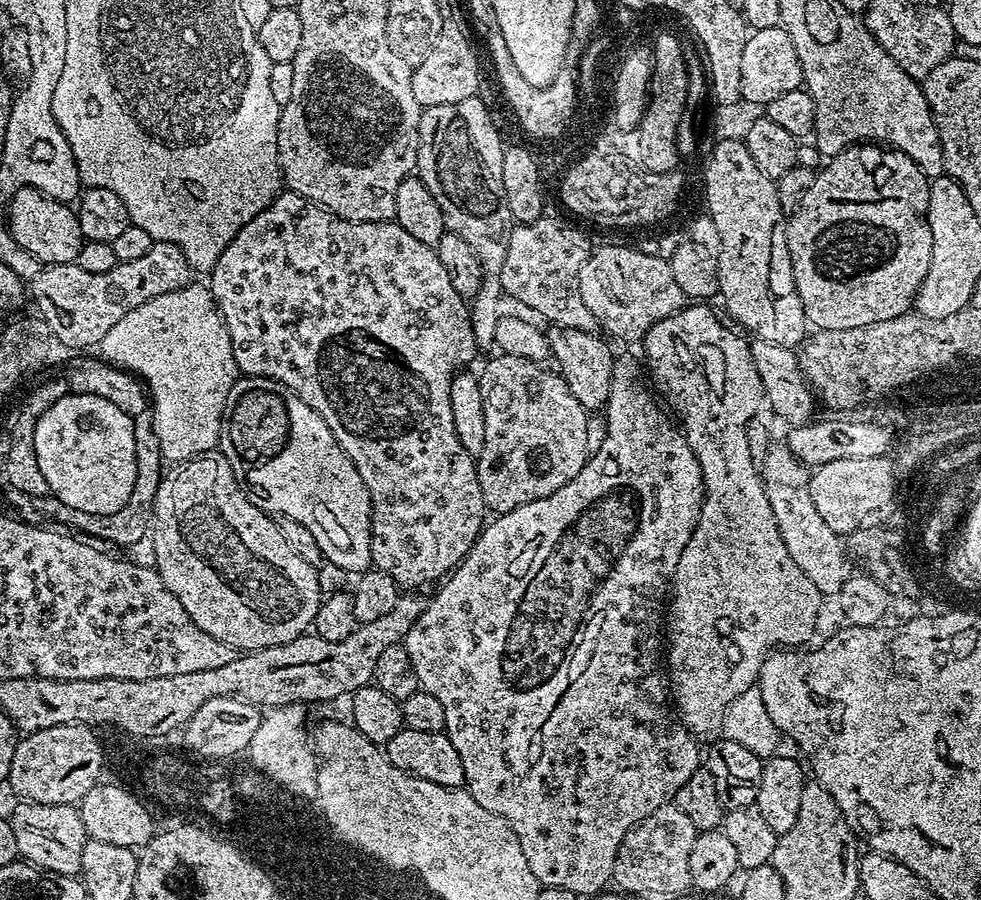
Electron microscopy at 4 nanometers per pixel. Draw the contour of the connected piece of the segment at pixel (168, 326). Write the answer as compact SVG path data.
M159 296L153 300L148 300L145 304L140 304L138 310L130 310L130 314L126 314L126 318L122 318L122 322L110 326L110 333L100 340L98 351L100 351L99 355L107 360L109 364L114 364L118 368L123 368L135 374L146 385L151 401L152 398L154 400L154 406L152 406L153 420L165 461L180 464L185 460L209 453L219 445L222 408L225 406L226 395L230 392L233 382L238 379L238 369L236 360L233 358L228 327L224 325L224 320L220 317L220 311L217 308L196 308L196 304L162 304L162 298Z

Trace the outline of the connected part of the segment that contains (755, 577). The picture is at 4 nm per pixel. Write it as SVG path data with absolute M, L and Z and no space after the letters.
M696 302L691 306L686 306L680 312L675 312L670 318L650 326L650 330L642 341L645 356L643 359L646 361L651 383L653 385L656 383L664 391L665 398L672 403L673 409L671 408L671 411L673 413L676 411L684 419L682 431L688 437L690 450L694 450L694 454L698 458L698 466L702 470L702 478L704 479L704 506L700 511L700 520L692 531L690 542L686 542L686 550L682 550L682 558L678 558L674 587L670 592L670 607L666 612L666 640L668 643L666 671L670 677L670 696L674 701L674 708L678 713L680 723L697 738L708 735L711 737L720 732L722 718L726 718L726 710L730 710L730 702L734 702L734 698L746 694L746 690L757 687L762 666L773 650L779 649L781 646L807 645L804 643L811 638L812 631L816 628L816 619L820 616L820 601L822 601L822 595L815 588L814 582L794 564L794 559L790 558L786 546L783 545L779 530L776 528L775 516L771 512L770 502L767 501L757 461L753 460L750 443L747 442L748 424L757 419L759 412L756 411L759 410L760 404L762 408L765 403L762 378L758 378L754 358L748 349L749 341L739 331L736 331L737 333L731 332L707 306L708 304L704 302Z

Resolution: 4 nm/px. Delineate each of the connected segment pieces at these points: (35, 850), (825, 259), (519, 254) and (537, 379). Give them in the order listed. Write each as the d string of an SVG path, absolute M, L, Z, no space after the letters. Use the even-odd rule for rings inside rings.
M31 802L17 803L17 808L10 812L14 826L14 835L18 841L20 856L35 868L41 869L57 878L61 876L76 876L82 862L82 850L88 836L84 833L80 813L70 804L33 804Z
M853 146L831 157L824 172L816 172L814 186L806 190L796 211L787 217L794 282L804 319L813 329L854 330L854 326L905 315L930 270L932 235L926 219L929 177L905 152L883 152L880 148Z
M541 218L533 224L516 224L508 233L506 262L502 262L500 287L505 297L513 296L532 312L545 316L556 328L596 332L594 314L586 310L580 293L580 271L588 261L588 240L576 228Z
M496 354L496 357L479 373L482 410L484 411L484 435L479 441L480 456L476 460L478 486L482 490L485 509L492 514L503 514L518 506L526 506L535 500L554 494L566 482L580 473L588 460L589 413L570 394L570 386L551 367L527 360L521 356Z

